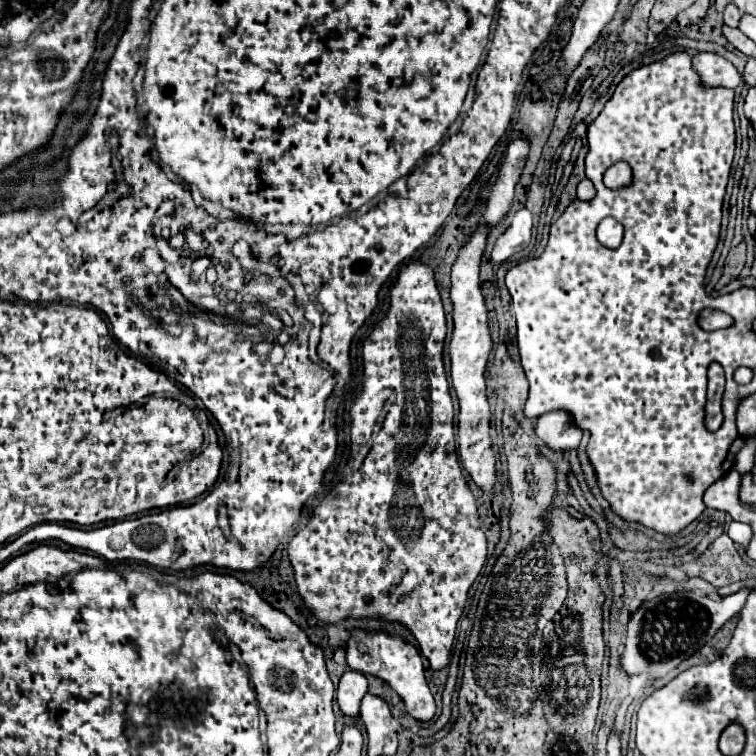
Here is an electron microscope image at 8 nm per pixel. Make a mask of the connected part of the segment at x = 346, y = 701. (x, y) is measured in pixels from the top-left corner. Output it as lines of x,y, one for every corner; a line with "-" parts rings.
345,672
337,688
337,704
345,716
359,716
359,706
367,694
367,678
359,672

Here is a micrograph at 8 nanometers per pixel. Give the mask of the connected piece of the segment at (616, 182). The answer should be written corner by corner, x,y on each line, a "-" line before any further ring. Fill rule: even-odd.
623,160
615,162
613,166
609,166
605,170
605,174
603,174
603,184
607,188
611,188
611,190
617,190
617,188
621,188
621,186
625,186
629,182
631,182
631,168

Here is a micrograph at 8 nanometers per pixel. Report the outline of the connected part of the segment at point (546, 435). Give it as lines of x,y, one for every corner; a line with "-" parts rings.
551,410
539,416
535,434
553,450
573,450
579,446
583,430
571,420
571,414
567,414
567,410

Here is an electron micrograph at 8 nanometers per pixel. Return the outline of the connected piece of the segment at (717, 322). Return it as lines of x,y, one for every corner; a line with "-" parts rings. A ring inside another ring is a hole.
707,308
707,310
703,310
703,312
699,314
699,326
701,326
703,330
729,328
733,322
735,322
735,320
733,320
731,316
721,314
721,312
717,312
717,310
711,310
711,308

